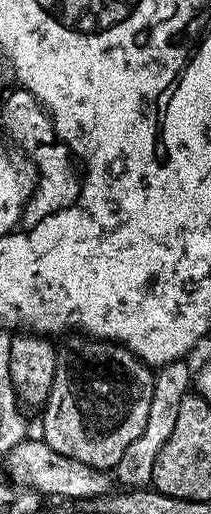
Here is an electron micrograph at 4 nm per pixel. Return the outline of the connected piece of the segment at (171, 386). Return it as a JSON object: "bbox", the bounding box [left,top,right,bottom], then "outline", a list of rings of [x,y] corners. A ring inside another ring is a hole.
{"bbox":[116,359,192,489],"outline":[[[185,359],[174,360],[170,364],[161,365],[154,372],[154,389],[152,390],[152,406],[148,406],[148,422],[144,422],[144,431],[140,433],[140,438],[124,450],[120,457],[120,462],[116,469],[116,476],[123,480],[127,489],[146,488],[152,478],[152,466],[156,466],[156,457],[160,455],[160,449],[164,442],[172,434],[172,429],[176,427],[176,417],[180,410],[180,398],[184,398],[192,384],[192,368],[186,365]]]}

